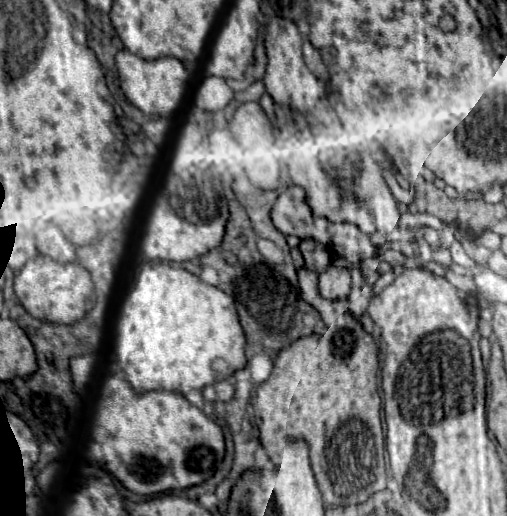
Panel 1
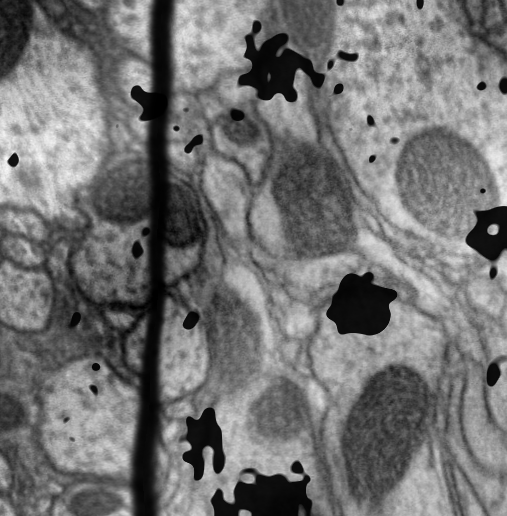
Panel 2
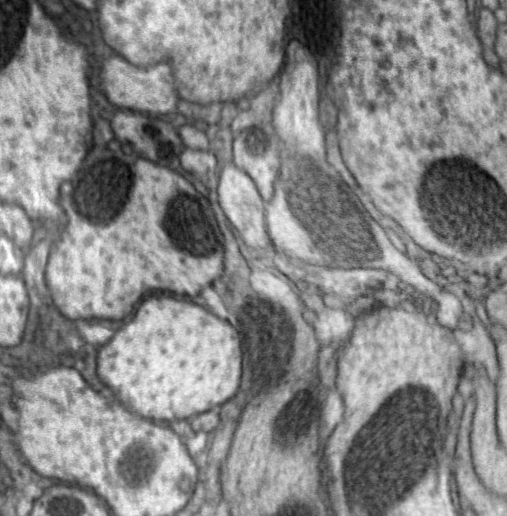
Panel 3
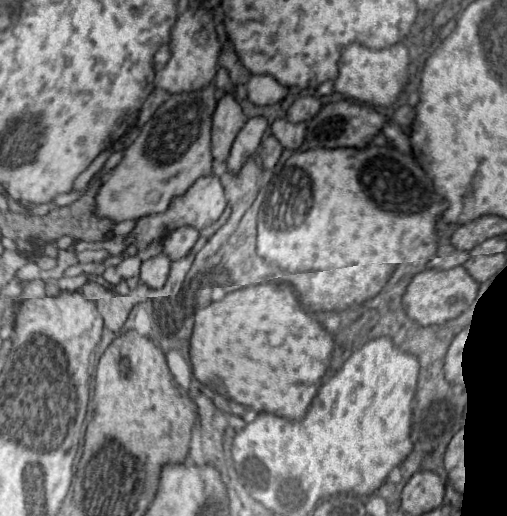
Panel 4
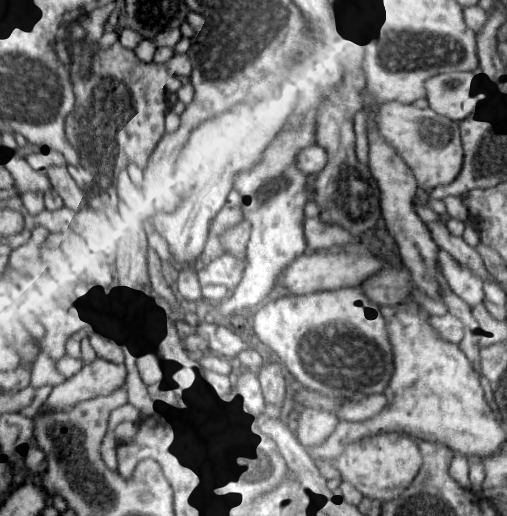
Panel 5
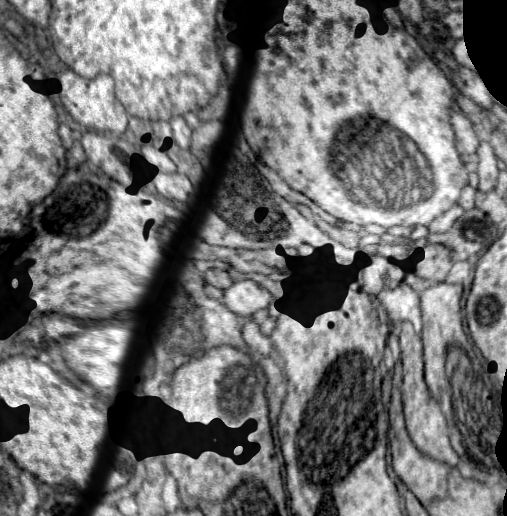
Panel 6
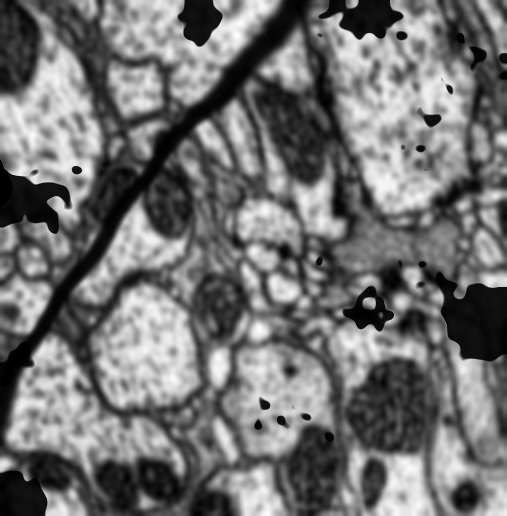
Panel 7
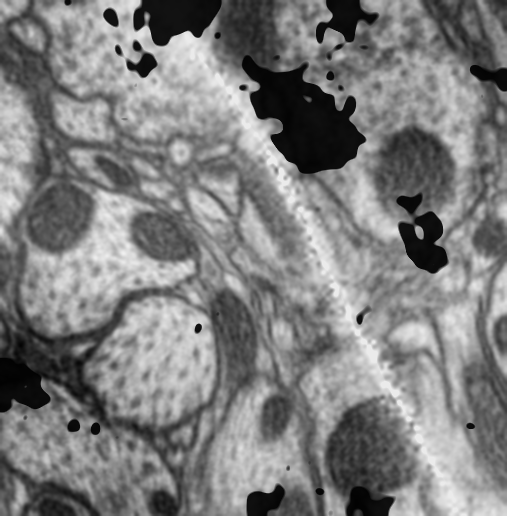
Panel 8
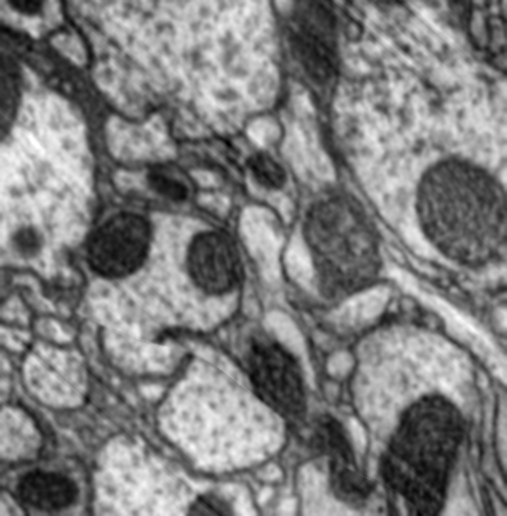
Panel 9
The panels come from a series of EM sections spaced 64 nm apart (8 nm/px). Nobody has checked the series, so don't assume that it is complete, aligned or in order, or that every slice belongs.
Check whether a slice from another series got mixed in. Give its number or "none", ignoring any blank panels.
5

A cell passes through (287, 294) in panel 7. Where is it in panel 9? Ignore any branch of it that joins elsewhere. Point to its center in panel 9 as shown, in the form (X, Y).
(340, 365)

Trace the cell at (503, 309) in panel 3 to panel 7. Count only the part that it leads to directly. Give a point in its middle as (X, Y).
(487, 248)

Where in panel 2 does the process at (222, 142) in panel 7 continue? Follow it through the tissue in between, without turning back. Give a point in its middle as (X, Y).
(225, 185)

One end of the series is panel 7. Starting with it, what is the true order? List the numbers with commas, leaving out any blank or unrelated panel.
7, 4, 1, 8, 6, 3, 2, 9

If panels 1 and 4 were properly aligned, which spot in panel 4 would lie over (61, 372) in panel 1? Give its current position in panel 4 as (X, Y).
(422, 376)

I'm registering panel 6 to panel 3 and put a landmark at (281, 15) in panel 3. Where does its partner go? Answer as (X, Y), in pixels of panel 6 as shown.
(211, 21)

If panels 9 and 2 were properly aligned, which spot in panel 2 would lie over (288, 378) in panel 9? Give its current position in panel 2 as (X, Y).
(245, 337)

